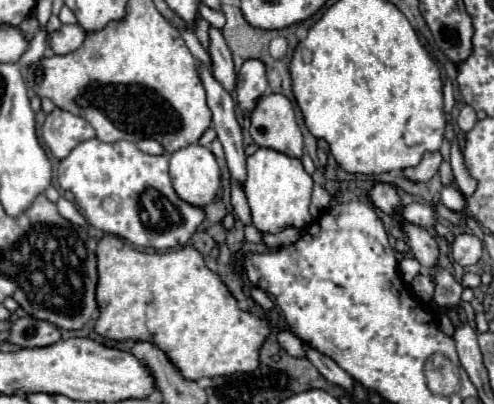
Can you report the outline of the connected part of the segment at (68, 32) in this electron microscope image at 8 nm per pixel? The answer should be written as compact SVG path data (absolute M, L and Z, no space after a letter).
M64 24L58 32L52 32L50 38L50 46L56 54L70 54L74 50L78 50L84 42L84 30L76 24Z

